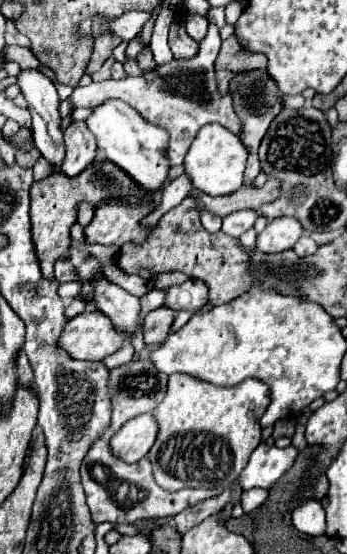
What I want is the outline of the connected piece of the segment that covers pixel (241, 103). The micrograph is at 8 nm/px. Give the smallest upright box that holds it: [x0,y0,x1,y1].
[231,71,283,185]

